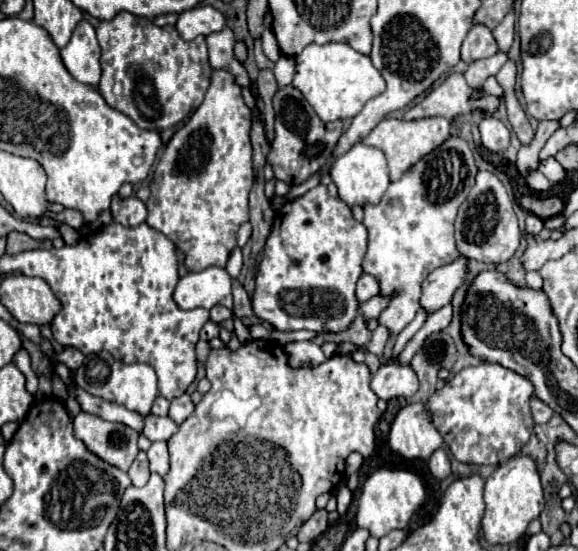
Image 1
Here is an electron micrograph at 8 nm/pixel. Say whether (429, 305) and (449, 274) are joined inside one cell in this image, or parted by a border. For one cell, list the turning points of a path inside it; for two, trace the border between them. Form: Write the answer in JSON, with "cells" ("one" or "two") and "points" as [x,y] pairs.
{"cells":"one","points":[[445,291]]}

